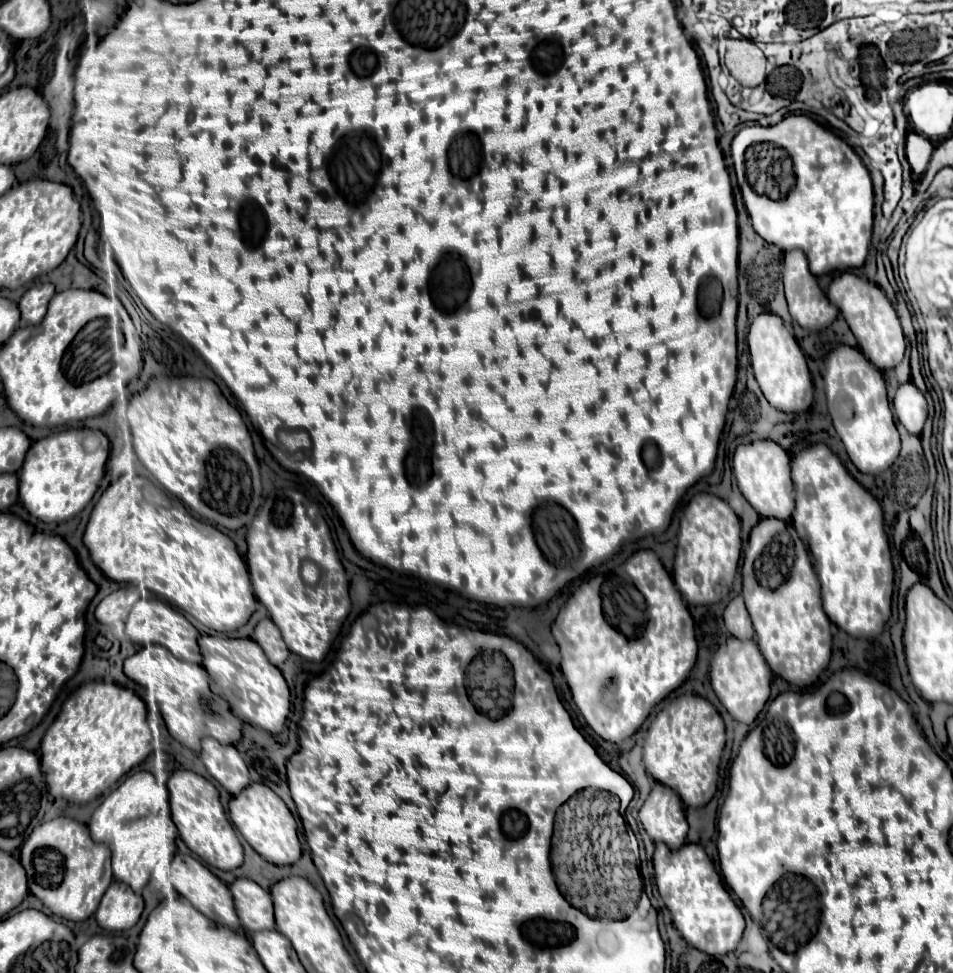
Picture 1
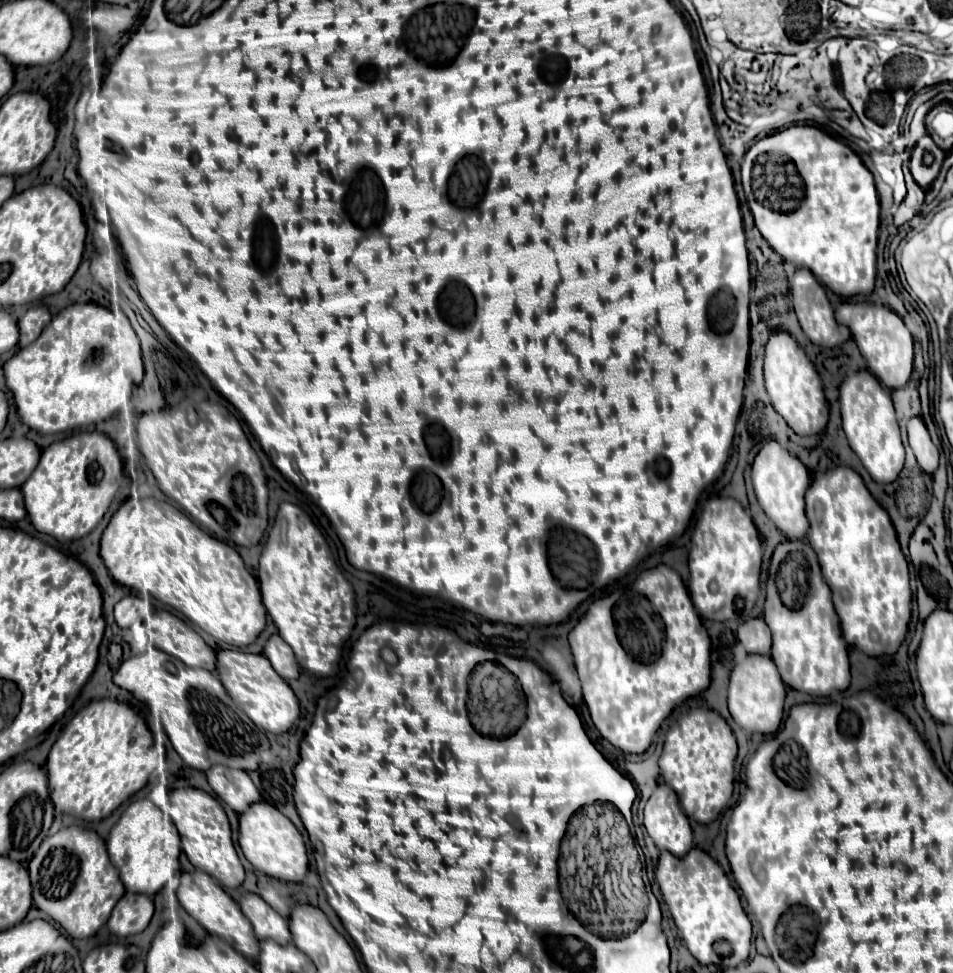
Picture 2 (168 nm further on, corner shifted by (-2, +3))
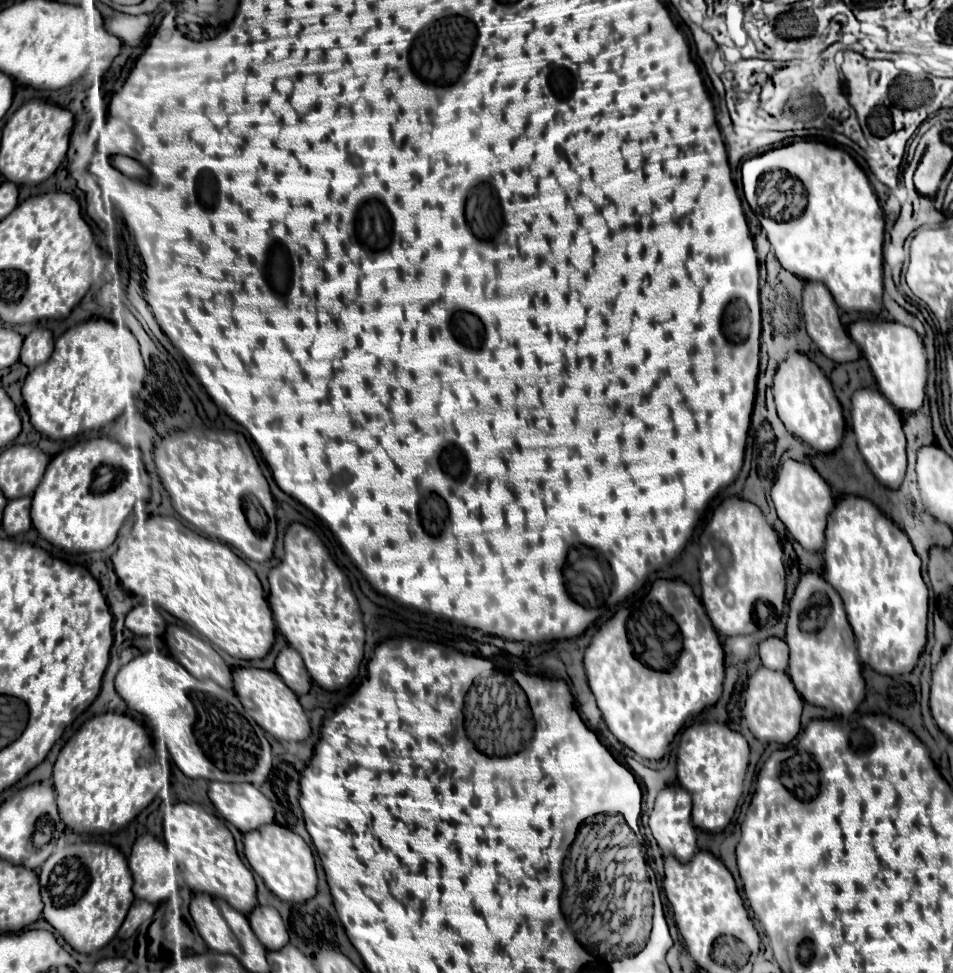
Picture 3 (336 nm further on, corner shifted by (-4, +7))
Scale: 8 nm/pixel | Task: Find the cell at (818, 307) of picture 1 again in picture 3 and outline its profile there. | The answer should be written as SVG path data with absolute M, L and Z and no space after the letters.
M806 282L804 292L802 292L802 314L804 314L804 322L806 322L806 330L808 336L814 340L814 344L818 346L818 350L836 362L850 362L856 360L860 356L858 346L854 344L854 340L846 334L840 316L838 316L838 308L832 300L832 294L828 292L828 288L824 288L824 284L816 284L816 282Z

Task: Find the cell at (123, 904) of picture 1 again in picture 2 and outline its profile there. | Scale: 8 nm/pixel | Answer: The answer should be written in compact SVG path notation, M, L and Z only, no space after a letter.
M124 896L116 904L116 908L108 920L108 930L116 936L138 934L148 926L152 914L154 914L152 898L148 898L148 896Z

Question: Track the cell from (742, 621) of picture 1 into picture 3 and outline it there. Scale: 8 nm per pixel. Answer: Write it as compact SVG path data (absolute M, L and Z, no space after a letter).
M768 636L758 644L758 656L762 664L770 670L786 670L788 666L788 646L778 636Z

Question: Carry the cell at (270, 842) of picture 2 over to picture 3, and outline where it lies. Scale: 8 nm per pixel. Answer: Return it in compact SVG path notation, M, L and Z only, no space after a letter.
M272 822L256 832L244 832L244 854L250 866L262 876L266 886L284 902L306 902L316 894L318 876L310 846L294 830Z

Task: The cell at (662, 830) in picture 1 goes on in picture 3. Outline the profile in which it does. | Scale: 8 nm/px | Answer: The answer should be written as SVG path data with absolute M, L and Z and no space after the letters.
M674 784L674 786L666 786L664 790L658 792L656 804L654 804L650 818L648 818L648 826L654 834L660 850L664 854L676 856L680 862L688 862L696 852L696 828L690 818L690 808L692 808L690 794L682 786Z

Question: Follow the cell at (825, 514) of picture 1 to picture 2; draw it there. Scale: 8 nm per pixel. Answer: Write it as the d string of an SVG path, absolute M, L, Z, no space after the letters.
M850 468L816 474L806 494L806 510L810 520L808 542L832 590L846 644L868 656L896 654L912 616L912 586L908 562L890 516Z

